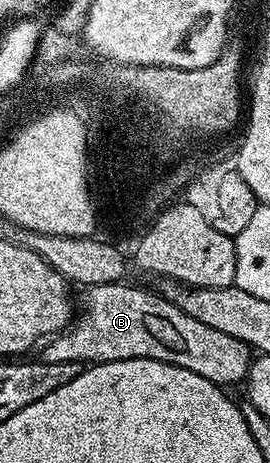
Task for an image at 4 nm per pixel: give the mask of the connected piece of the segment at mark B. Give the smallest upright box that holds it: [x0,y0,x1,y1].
[42,281,253,388]

